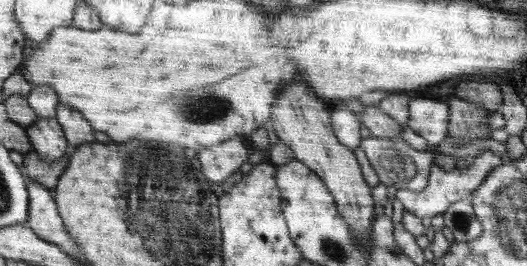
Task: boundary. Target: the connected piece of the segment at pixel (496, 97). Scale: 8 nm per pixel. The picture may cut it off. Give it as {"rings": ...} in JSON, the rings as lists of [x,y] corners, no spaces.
{"rings":[[[468,81],[468,83],[460,83],[454,89],[454,93],[456,93],[456,98],[478,103],[480,107],[486,107],[490,112],[496,112],[496,109],[500,109],[502,105],[502,90],[494,83]]]}

